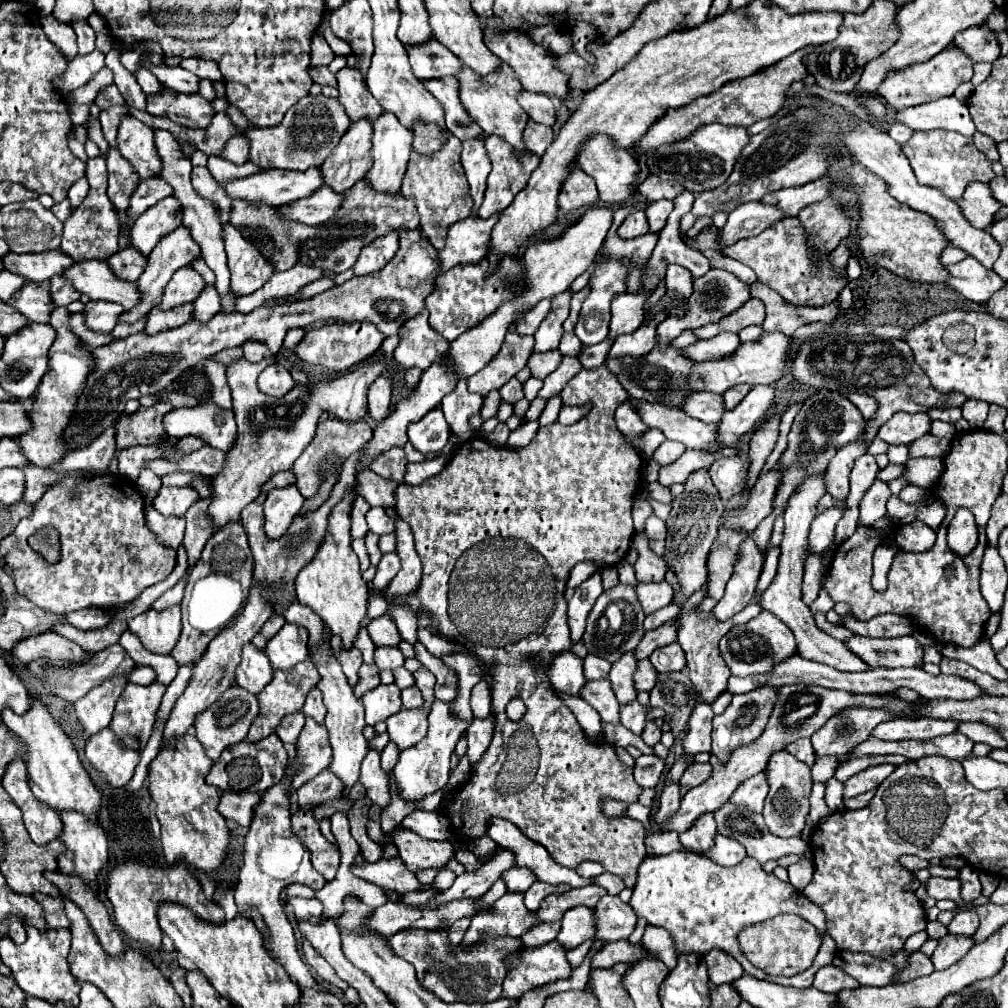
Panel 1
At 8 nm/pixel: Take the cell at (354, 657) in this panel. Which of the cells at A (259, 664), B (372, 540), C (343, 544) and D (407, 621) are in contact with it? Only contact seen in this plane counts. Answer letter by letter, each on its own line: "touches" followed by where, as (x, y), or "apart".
A: apart
B: apart
C: touches (341, 641)
D: apart

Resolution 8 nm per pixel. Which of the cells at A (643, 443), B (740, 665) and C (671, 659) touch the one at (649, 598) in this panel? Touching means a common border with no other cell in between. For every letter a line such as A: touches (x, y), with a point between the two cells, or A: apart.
A: apart
B: apart
C: apart

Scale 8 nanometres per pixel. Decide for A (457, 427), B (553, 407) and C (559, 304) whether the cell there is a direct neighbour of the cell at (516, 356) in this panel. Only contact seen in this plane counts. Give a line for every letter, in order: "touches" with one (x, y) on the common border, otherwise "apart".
A: touches (470, 391)
B: apart
C: touches (532, 344)

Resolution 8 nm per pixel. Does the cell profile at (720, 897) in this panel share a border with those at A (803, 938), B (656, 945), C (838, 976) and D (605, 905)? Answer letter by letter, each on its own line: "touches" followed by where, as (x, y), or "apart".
A: touches (771, 918)
B: touches (667, 933)
C: touches (817, 970)
D: touches (634, 909)

